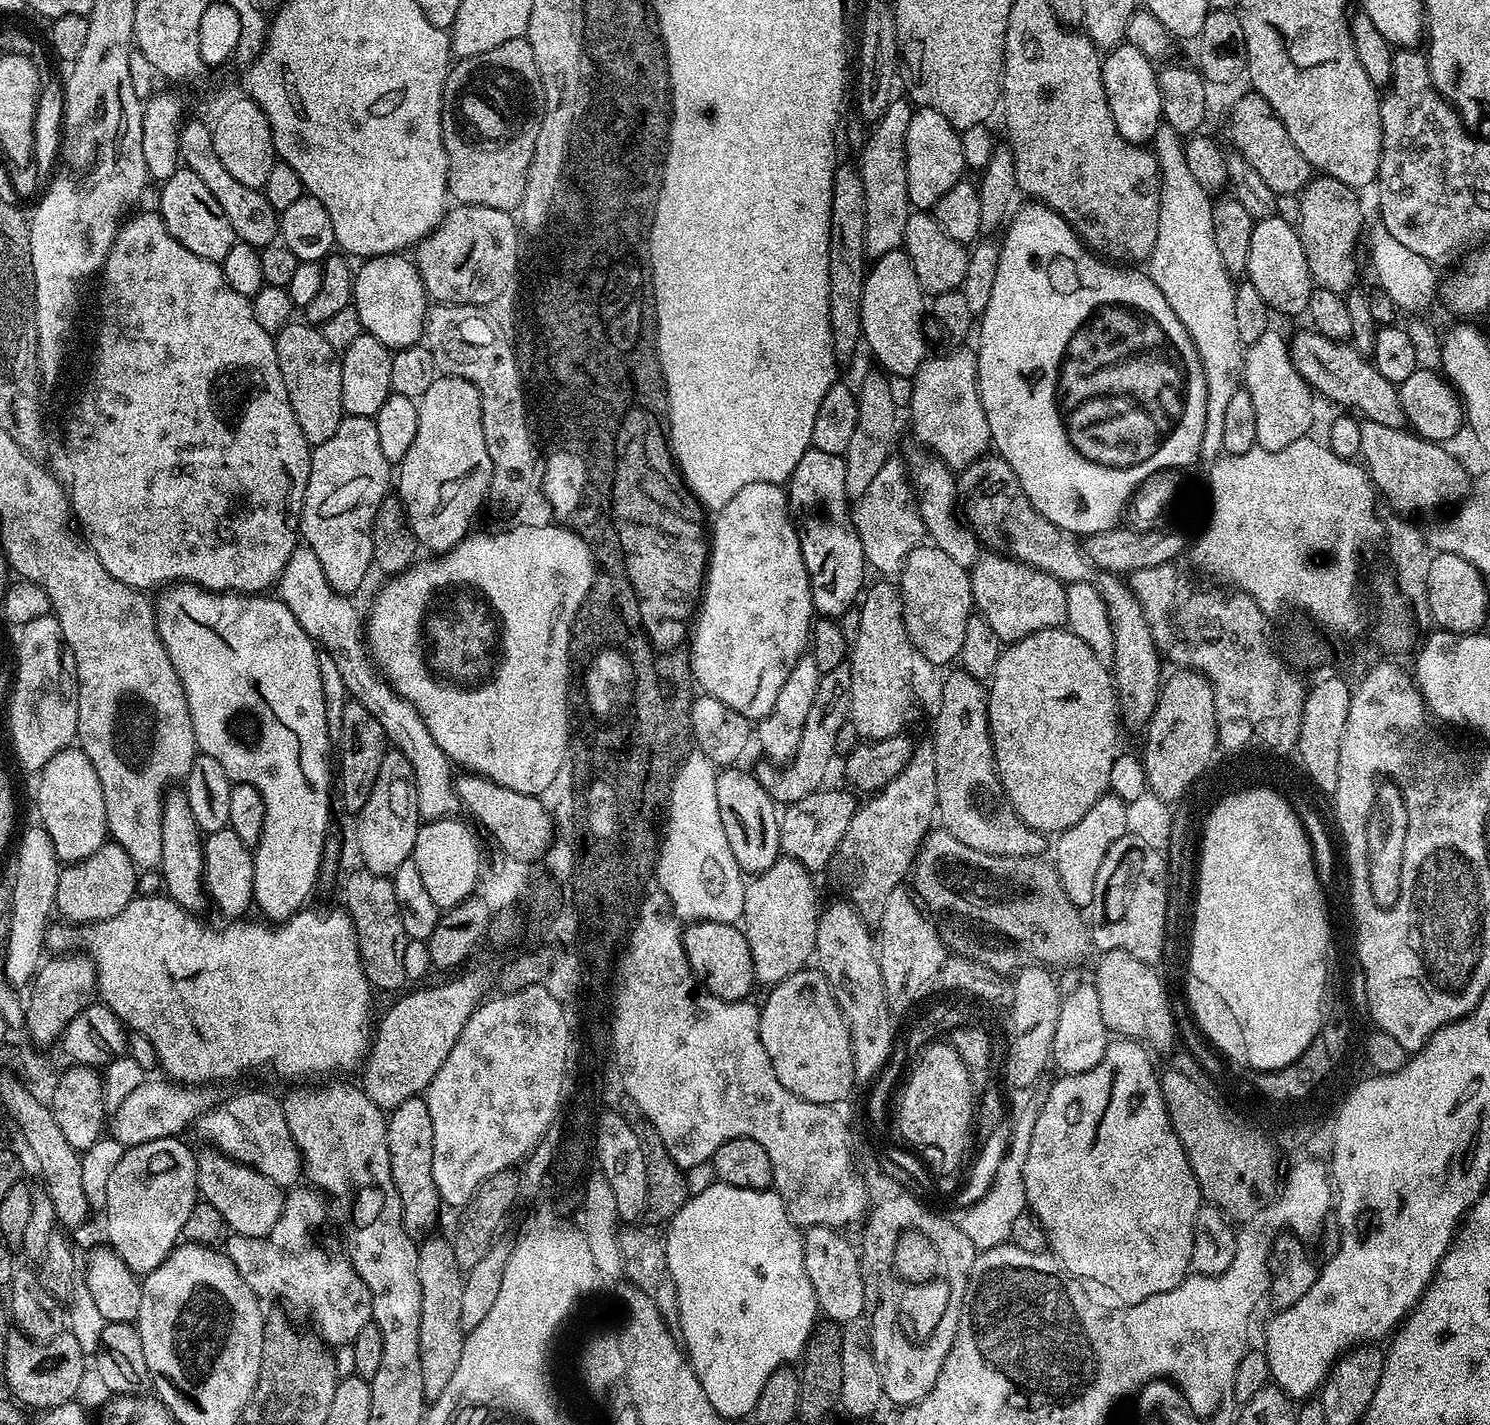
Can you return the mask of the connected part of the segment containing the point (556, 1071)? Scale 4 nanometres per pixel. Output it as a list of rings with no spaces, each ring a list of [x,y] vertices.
[[[543,983],[531,984],[517,992],[504,992],[500,996],[493,995],[485,999],[479,1008],[474,1010],[474,1014],[466,1022],[458,1042],[454,1042],[454,1050],[450,1050],[450,1058],[442,1062],[442,1070],[434,1074],[434,1082],[430,1082],[426,1093],[426,1101],[429,1106],[430,1119],[432,1125],[432,1174],[437,1192],[441,1201],[448,1204],[455,1210],[463,1209],[469,1198],[480,1188],[482,1182],[489,1180],[494,1174],[511,1169],[512,1164],[519,1165],[534,1151],[535,1146],[542,1140],[552,1123],[558,1120],[560,1112],[560,1099],[562,1098],[562,1066],[568,1061],[568,1047],[565,1041],[568,1039],[567,1026],[570,1017],[564,1013],[565,1005],[561,999],[550,993]]]

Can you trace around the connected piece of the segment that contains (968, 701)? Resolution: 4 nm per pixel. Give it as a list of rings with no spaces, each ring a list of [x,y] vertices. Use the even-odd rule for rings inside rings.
[[[955,670],[940,688],[940,709],[936,712],[936,811],[943,831],[954,834],[958,842],[966,842],[979,852],[995,856],[1040,856],[1045,837],[1035,832],[1022,818],[1004,793],[1000,775],[996,772],[996,759],[992,749],[992,736],[988,733],[988,694],[985,685],[963,670]]]

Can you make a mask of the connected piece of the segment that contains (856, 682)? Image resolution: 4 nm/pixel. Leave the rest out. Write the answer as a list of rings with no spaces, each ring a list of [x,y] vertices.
[[[880,583],[884,584],[869,587],[859,601],[858,638],[850,644],[850,724],[856,727],[860,738],[868,742],[901,735],[912,708],[914,649],[904,621],[904,603],[895,583]]]

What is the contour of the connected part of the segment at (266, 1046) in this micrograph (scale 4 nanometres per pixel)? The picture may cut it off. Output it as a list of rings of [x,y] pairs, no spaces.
[[[140,894],[137,895],[135,900],[132,900],[126,906],[126,910],[122,910],[122,914],[114,914],[114,918],[109,920],[99,920],[96,924],[85,924],[83,926],[69,926],[67,923],[59,922],[60,924],[53,923],[48,929],[48,935],[46,937],[46,944],[49,949],[52,948],[53,953],[56,954],[68,954],[81,944],[83,951],[90,959],[96,964],[96,983],[98,985],[98,996],[102,1003],[108,1007],[117,1018],[119,1018],[121,1024],[127,1026],[132,1032],[137,1032],[140,1035],[144,1035],[154,1046],[154,1050],[157,1052],[157,1058],[159,1060],[159,1067],[162,1069],[163,1075],[167,1077],[169,1081],[175,1081],[177,1084],[193,1085],[193,1086],[216,1086],[219,1080],[236,1080],[239,1076],[244,1076],[248,1071],[260,1072],[263,1068],[269,1068],[276,1076],[281,1076],[284,1080],[300,1080],[296,1082],[308,1082],[304,1080],[316,1080],[319,1076],[332,1076],[335,1072],[352,1072],[361,1067],[362,1061],[367,1057],[368,1049],[372,1047],[374,1039],[374,1016],[372,1020],[372,995],[374,995],[374,989],[372,983],[368,981],[368,975],[364,973],[364,963],[360,957],[360,940],[356,936],[356,924],[348,915],[347,911],[343,907],[337,906],[337,908],[312,908],[313,906],[305,907],[303,910],[293,914],[290,919],[280,922],[272,923],[265,922],[263,919],[255,918],[256,920],[248,920],[249,918],[236,918],[228,924],[225,928],[211,928],[208,924],[203,924],[200,921],[199,915],[186,911],[182,906],[178,906],[171,898],[166,894]]]

